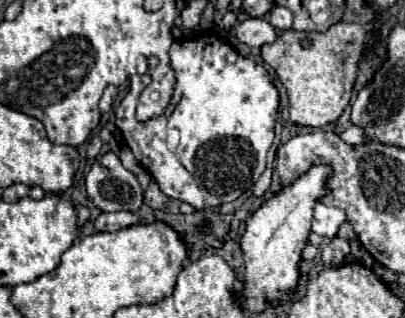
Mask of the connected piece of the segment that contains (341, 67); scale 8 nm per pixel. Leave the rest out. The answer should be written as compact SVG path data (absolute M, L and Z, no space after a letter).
M337 22L327 32L283 32L273 44L261 46L261 58L275 68L289 94L289 116L299 126L333 124L349 106L357 80L357 64L365 50L367 30L361 24Z

